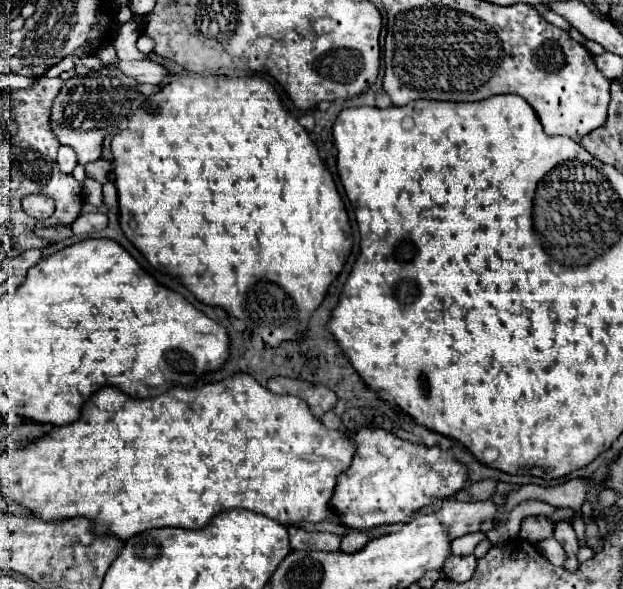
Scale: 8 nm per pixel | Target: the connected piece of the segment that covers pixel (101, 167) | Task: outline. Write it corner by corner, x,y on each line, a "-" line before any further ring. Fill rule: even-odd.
98,159
98,161
86,165
86,175
100,181
100,183
106,183
112,179
112,165
104,159

